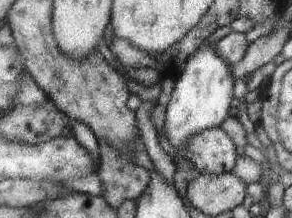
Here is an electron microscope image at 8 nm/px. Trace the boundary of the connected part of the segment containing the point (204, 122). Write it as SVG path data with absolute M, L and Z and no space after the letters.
M210 40L202 43L186 61L183 71L175 79L175 87L168 105L164 121L164 135L178 153L178 157L188 161L186 143L192 135L222 125L229 116L231 100L234 97L234 75L228 65L216 51L216 43Z

